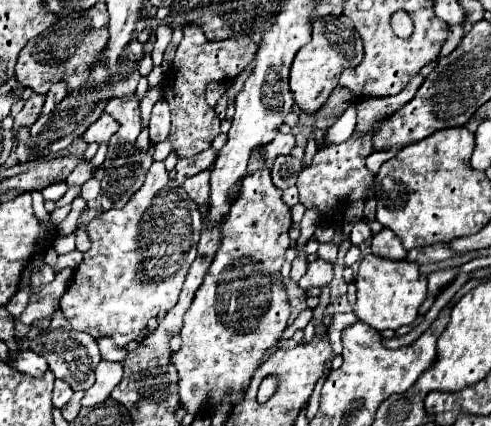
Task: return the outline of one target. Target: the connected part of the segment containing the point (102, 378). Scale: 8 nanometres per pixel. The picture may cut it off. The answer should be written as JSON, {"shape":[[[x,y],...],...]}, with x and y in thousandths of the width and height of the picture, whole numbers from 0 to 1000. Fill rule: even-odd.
{"shape":[[[204,850],[196,864],[196,897],[187,911],[171,920],[167,953],[200,953],[208,948],[224,920],[236,911],[236,901],[248,887],[248,854],[244,850]]]}

